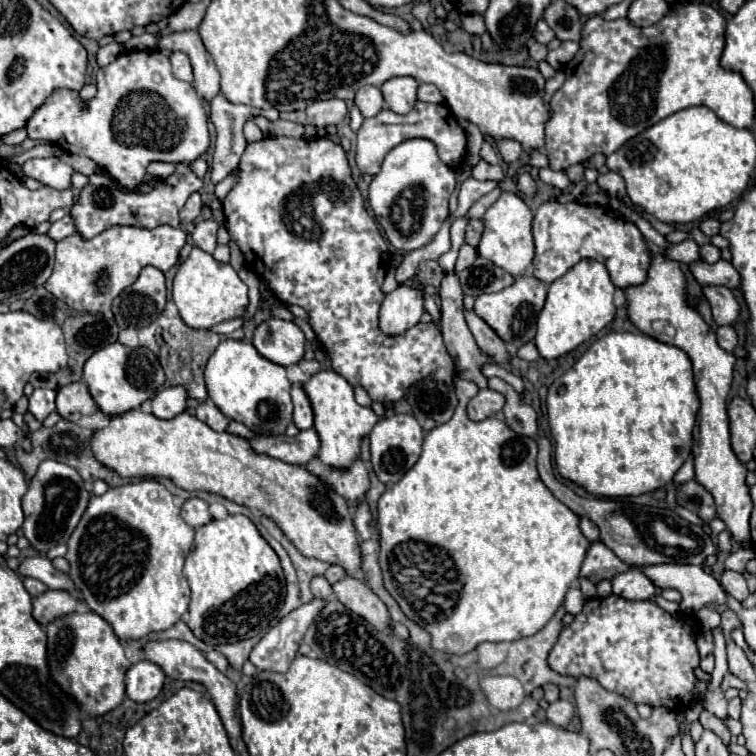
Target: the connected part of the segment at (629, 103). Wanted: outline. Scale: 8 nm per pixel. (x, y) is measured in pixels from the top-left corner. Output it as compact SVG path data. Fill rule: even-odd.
M687 1L687 3L675 3L671 7L671 13L667 13L657 25L651 25L651 27L633 27L627 19L617 19L617 21L605 21L601 19L599 15L591 17L585 25L583 25L583 39L581 39L581 49L577 51L577 55L573 57L573 61L569 63L571 71L567 71L567 79L563 83L563 87L551 97L551 113L553 117L547 121L545 125L545 135L547 135L547 143L545 143L545 155L549 159L549 167L553 171L563 171L565 167L569 165L575 165L575 163L583 163L587 161L591 155L595 153L603 153L603 155L611 155L613 151L617 151L627 139L639 135L641 131L645 131L647 127L655 125L657 121L669 117L671 113L677 113L681 109L687 109L687 107L693 107L693 105L705 105L709 109L713 109L717 113L719 119L723 119L725 123L737 127L737 129L751 129L753 123L755 123L755 101L753 101L753 93L749 89L749 85L745 83L745 79L737 73L737 71L729 71L729 69L723 69L719 65L719 59L721 59L721 53L723 53L723 47L725 47L725 19L709 5L709 3L701 3L701 1Z

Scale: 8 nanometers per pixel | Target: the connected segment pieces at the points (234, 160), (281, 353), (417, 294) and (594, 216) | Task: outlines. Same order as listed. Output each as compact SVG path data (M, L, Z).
M217 95L211 101L211 121L217 129L217 143L215 143L213 163L211 163L211 181L213 183L219 183L237 167L239 157L245 151L243 125L257 115L263 115L263 117L275 119L275 121L279 119L277 109L257 111L247 105L233 105L223 95Z
M271 317L255 329L253 345L265 359L287 367L303 359L305 335L295 323Z
M399 285L395 291L385 295L379 309L379 329L381 333L395 337L419 323L423 315L423 295L421 291Z
M577 201L543 203L533 217L533 239L535 239L535 259L533 275L543 283L553 283L581 259L601 261L615 287L629 287L645 281L645 271L651 263L649 243L643 239L641 231L631 223L615 215L609 207L601 205L581 205Z

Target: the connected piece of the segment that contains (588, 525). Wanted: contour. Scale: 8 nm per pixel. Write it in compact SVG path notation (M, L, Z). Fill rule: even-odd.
M581 517L581 531L583 531L583 535L585 535L591 543L599 541L599 531L597 531L597 525L595 525L593 521L589 521L587 517Z

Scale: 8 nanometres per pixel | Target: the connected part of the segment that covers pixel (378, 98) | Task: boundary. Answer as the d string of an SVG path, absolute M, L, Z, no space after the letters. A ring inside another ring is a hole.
M361 87L361 91L357 91L355 95L355 105L363 113L363 117L375 117L385 107L385 99L379 87Z

